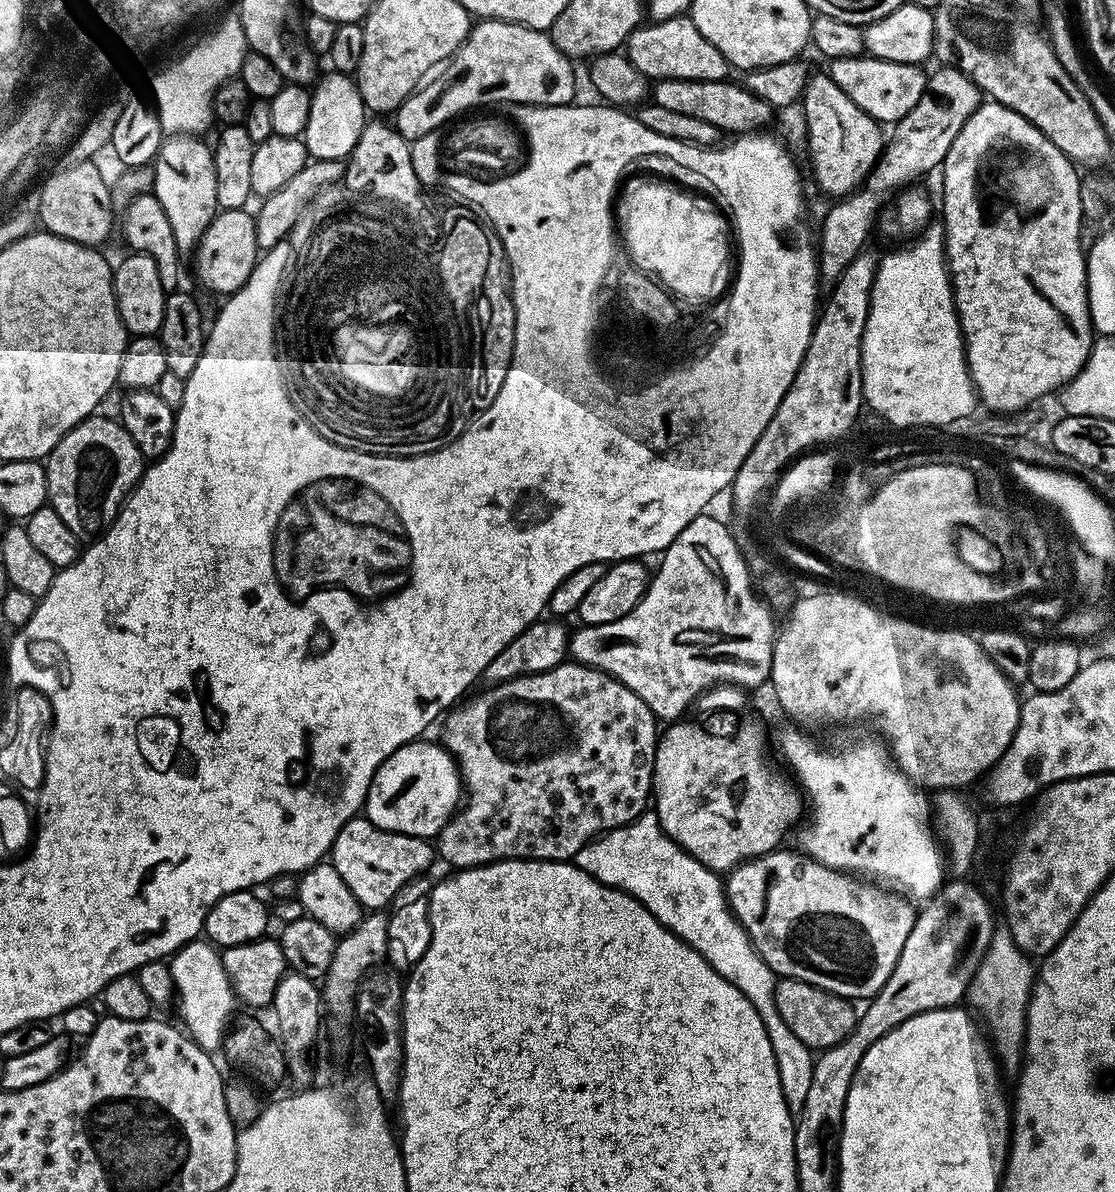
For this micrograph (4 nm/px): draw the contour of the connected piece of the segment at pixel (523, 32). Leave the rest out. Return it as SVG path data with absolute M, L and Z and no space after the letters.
M481 19L473 23L471 32L464 39L464 45L443 65L442 70L437 71L431 79L421 84L400 103L394 113L396 133L403 140L409 142L417 140L444 124L455 121L461 114L467 113L464 112L467 108L480 103L484 103L484 106L507 103L571 105L577 99L575 98L576 72L572 68L575 68L573 61L564 56L562 50L558 50L558 46L554 46L552 37L547 31L511 24L505 20Z

